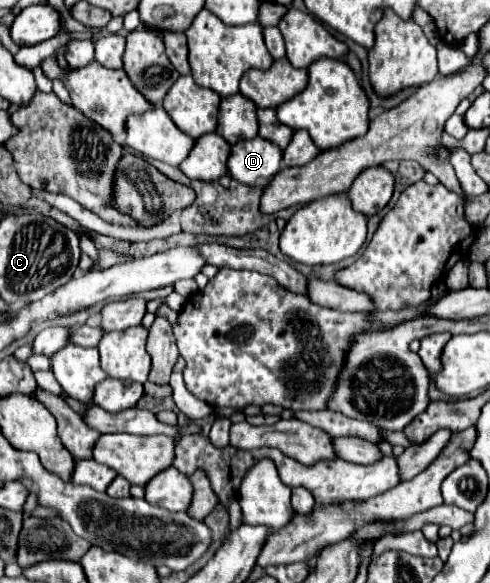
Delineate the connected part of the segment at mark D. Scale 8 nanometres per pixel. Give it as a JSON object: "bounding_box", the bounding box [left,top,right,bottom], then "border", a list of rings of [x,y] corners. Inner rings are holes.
{"bounding_box":[228,137,282,185],"border":[[[262,137],[240,139],[232,145],[228,173],[244,185],[266,185],[280,171],[280,161],[282,149],[274,143]]]}

